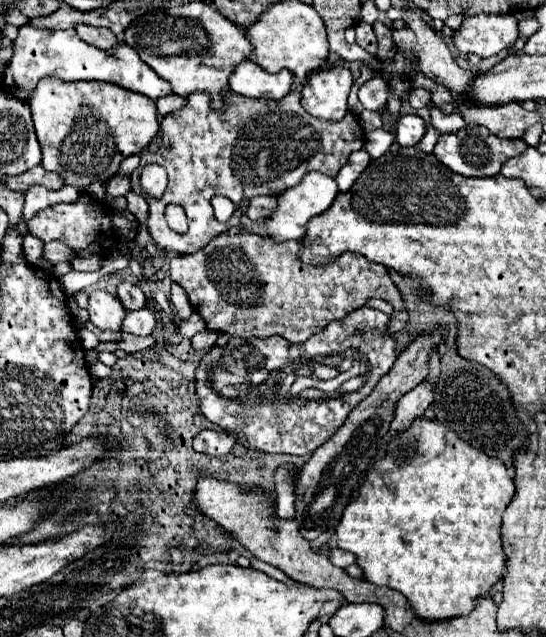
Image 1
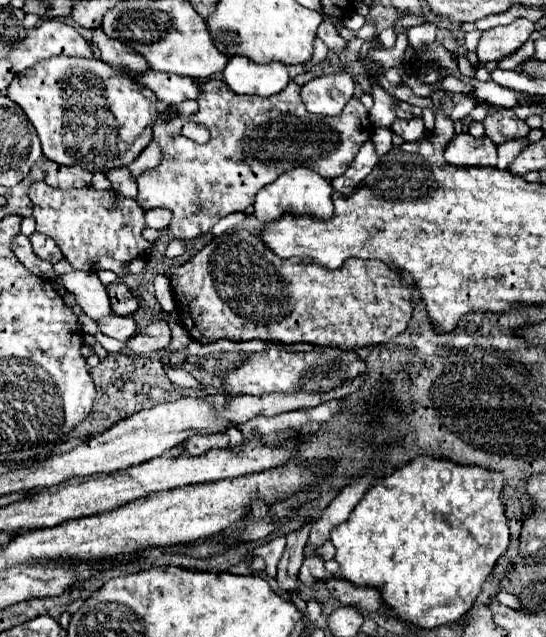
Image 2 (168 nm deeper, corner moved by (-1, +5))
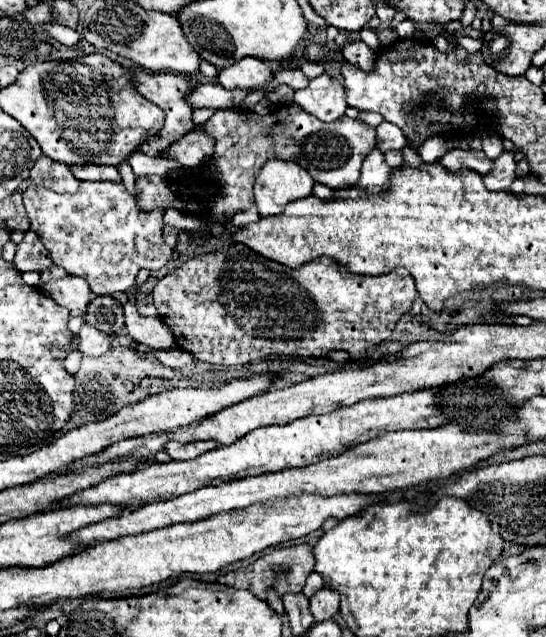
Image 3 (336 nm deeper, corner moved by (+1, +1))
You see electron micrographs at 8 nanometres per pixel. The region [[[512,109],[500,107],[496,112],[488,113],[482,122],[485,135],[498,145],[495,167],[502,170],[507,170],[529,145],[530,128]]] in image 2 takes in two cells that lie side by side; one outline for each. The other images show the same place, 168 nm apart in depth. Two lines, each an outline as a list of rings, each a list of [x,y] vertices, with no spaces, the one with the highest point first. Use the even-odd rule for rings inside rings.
[[[500,107],[484,118],[482,124],[484,124],[485,135],[494,141],[494,144],[499,145],[508,140],[528,136],[530,132],[528,124],[518,118],[512,109]]]
[[[527,137],[508,140],[503,144],[499,144],[497,148],[497,163],[495,167],[502,170],[507,168],[521,155],[521,152],[528,147]]]

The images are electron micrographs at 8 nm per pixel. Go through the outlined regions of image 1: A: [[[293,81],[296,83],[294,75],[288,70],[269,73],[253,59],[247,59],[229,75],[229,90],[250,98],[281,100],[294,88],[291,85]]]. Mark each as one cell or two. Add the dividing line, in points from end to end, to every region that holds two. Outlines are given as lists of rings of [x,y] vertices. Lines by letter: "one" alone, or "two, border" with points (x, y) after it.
A: one

